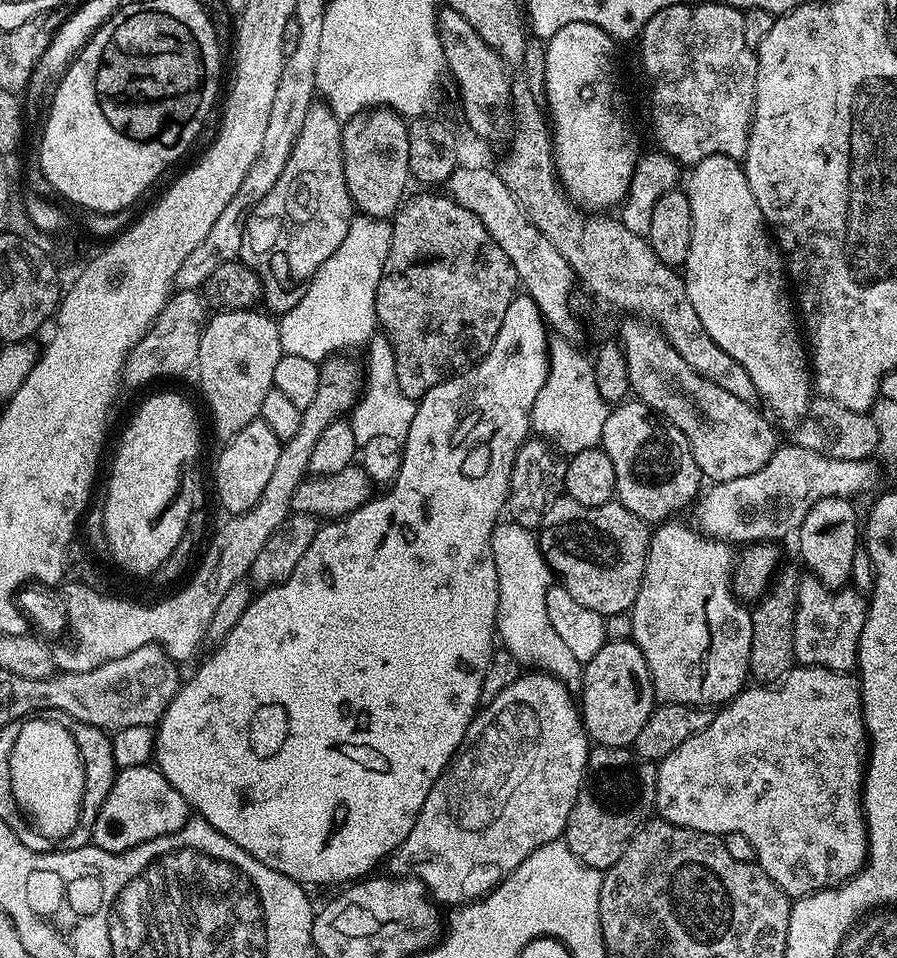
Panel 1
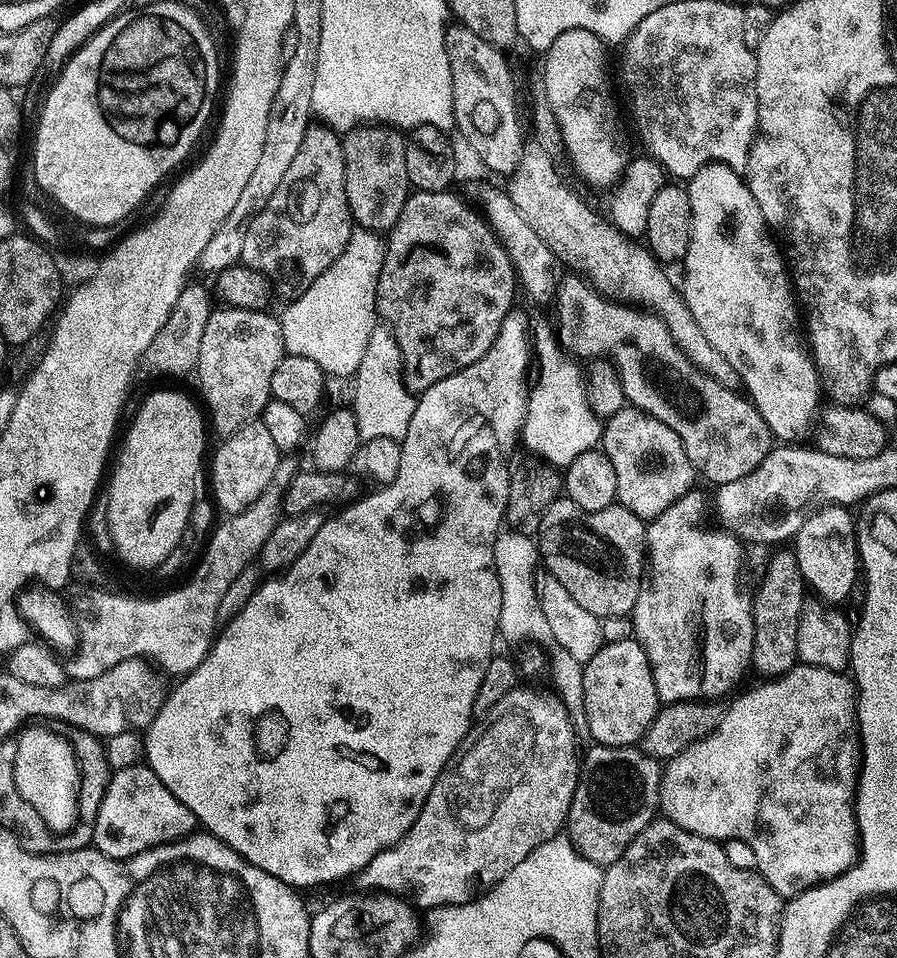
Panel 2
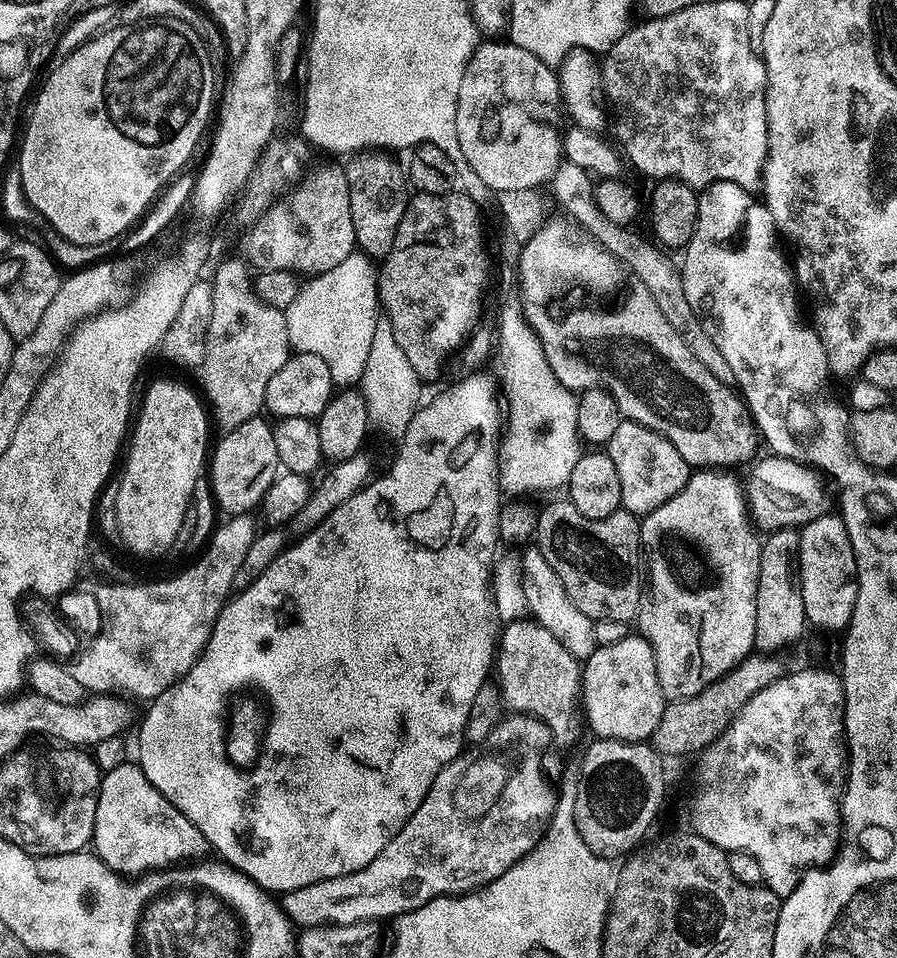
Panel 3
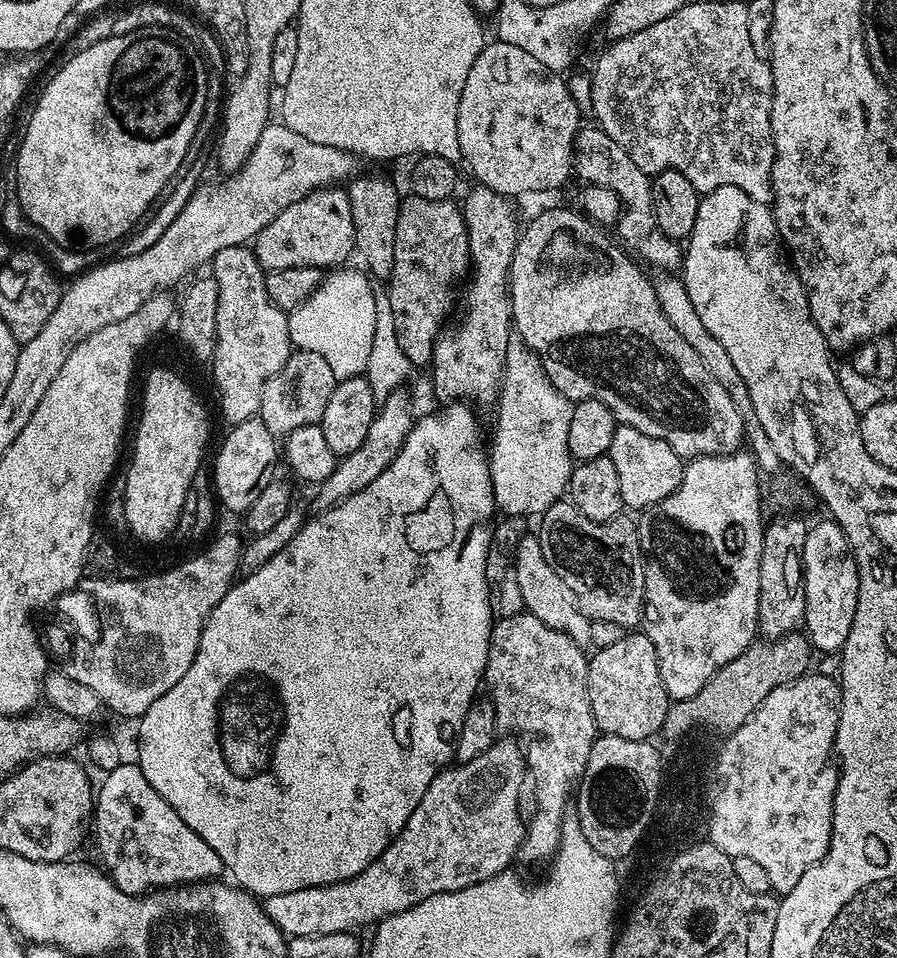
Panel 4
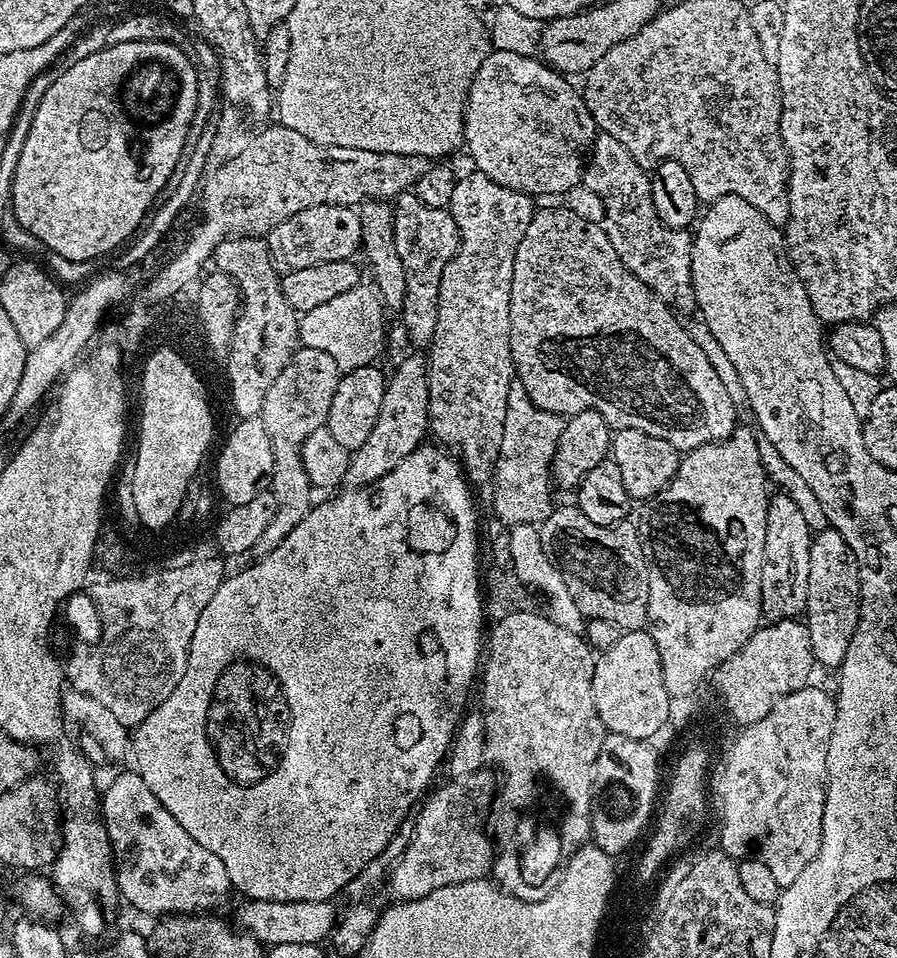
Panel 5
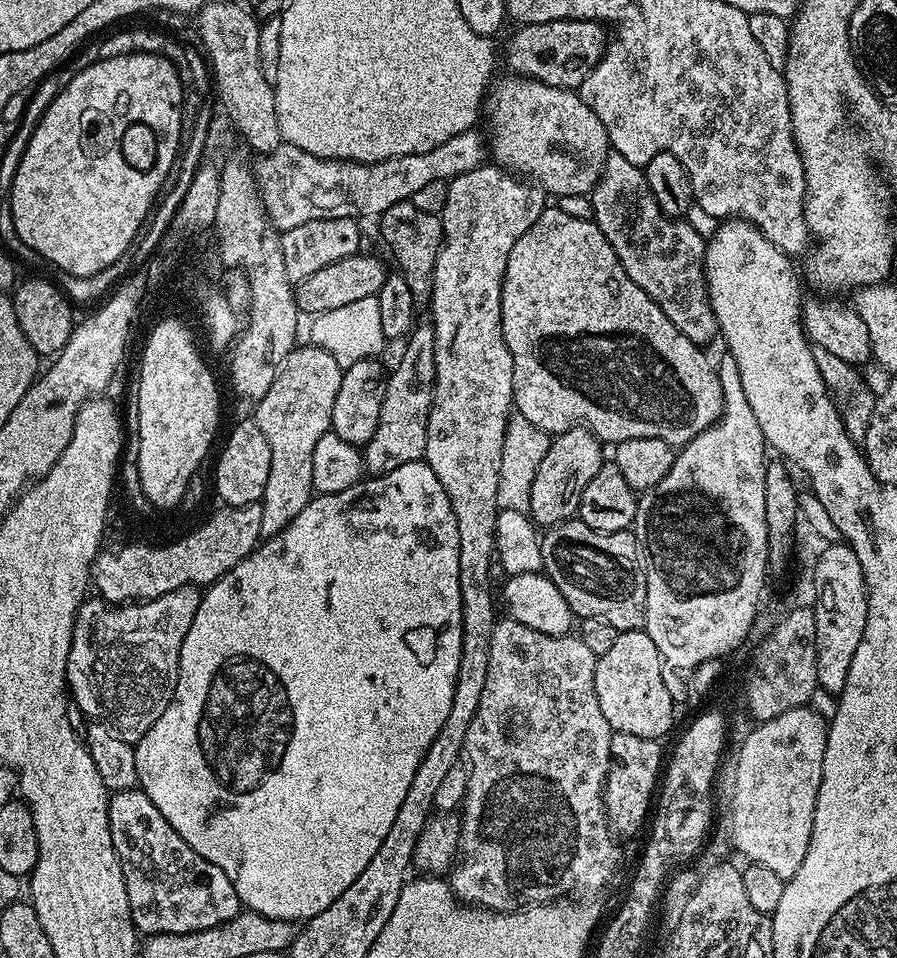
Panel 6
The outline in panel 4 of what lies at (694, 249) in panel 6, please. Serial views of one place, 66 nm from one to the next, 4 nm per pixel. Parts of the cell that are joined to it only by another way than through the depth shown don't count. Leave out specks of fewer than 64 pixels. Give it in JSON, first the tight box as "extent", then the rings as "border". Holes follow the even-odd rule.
{"extent":[575,126,682,270],"border":[[[581,126],[576,132],[575,175],[577,177],[580,175],[585,185],[608,187],[617,195],[622,207],[615,222],[614,231],[620,235],[619,243],[629,253],[635,254],[635,257],[645,265],[653,264],[656,268],[666,268],[662,270],[679,269],[682,264],[682,248],[677,241],[662,234],[654,218],[652,181],[649,173],[638,170],[638,166],[634,166],[634,158],[630,158],[630,154],[626,154],[626,150],[622,150],[622,146],[618,146],[618,142],[614,142],[614,138],[606,134],[606,130],[598,126],[591,127]]]}

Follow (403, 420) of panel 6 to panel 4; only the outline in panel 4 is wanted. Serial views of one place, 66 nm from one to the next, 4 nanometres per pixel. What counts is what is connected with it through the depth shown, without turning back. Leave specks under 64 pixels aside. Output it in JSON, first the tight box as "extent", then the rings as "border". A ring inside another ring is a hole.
{"extent":[312,394,414,510],"border":[[[393,394],[381,405],[379,412],[370,422],[370,430],[366,434],[366,442],[354,450],[354,454],[341,456],[336,461],[334,474],[323,480],[315,489],[316,497],[312,504],[316,510],[333,508],[335,504],[341,504],[350,494],[358,493],[365,489],[370,482],[374,482],[383,470],[389,468],[389,464],[396,459],[398,453],[406,442],[414,423],[414,415],[408,409],[406,400],[402,394]]]}

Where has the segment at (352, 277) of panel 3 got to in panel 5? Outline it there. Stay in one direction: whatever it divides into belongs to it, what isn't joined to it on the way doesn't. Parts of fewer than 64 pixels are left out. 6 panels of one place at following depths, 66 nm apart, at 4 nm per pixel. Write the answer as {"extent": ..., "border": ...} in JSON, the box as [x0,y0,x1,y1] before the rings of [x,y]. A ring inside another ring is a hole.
{"extent":[298,286,386,373],"border":[[[357,286],[338,298],[330,298],[324,306],[314,306],[314,310],[303,313],[298,320],[298,340],[305,348],[322,350],[338,362],[341,373],[354,370],[358,366],[373,363],[384,344],[384,314],[386,308],[371,287]]]}

